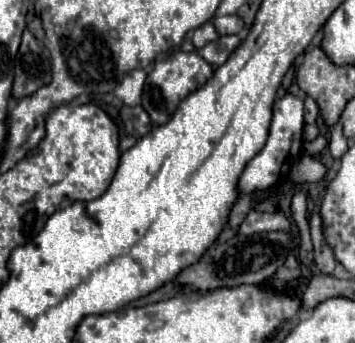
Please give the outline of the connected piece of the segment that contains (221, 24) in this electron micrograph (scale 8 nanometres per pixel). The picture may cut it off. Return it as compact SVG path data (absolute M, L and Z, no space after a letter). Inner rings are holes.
M215 16L215 30L219 34L239 34L243 32L243 20L239 16Z

